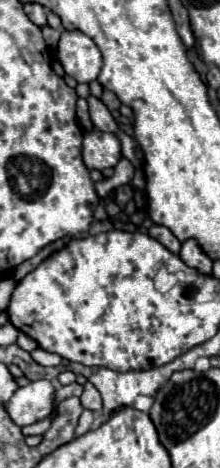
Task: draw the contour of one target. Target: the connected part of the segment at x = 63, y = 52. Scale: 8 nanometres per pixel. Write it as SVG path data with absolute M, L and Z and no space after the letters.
M63 31L57 55L65 73L77 83L91 83L101 73L101 51L93 39L81 31Z

